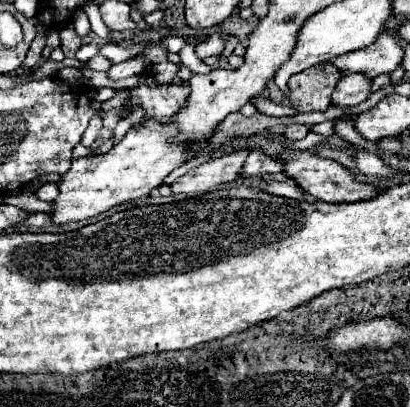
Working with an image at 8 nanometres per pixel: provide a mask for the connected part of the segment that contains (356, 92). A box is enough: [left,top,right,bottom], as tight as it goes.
[332,73,372,107]

